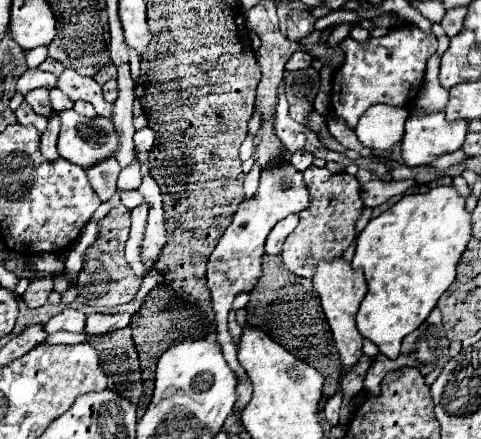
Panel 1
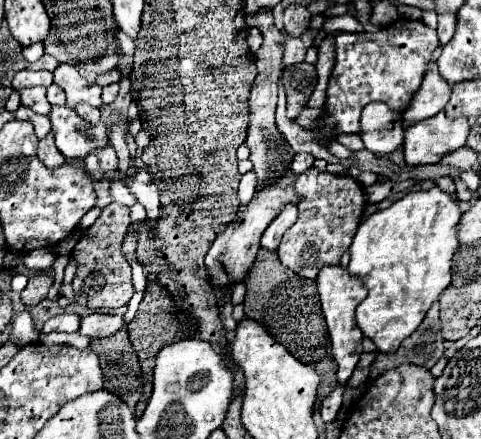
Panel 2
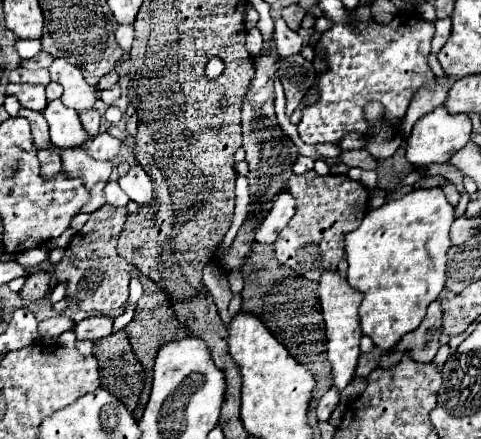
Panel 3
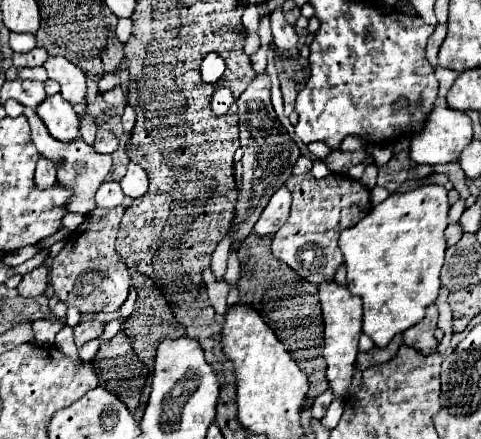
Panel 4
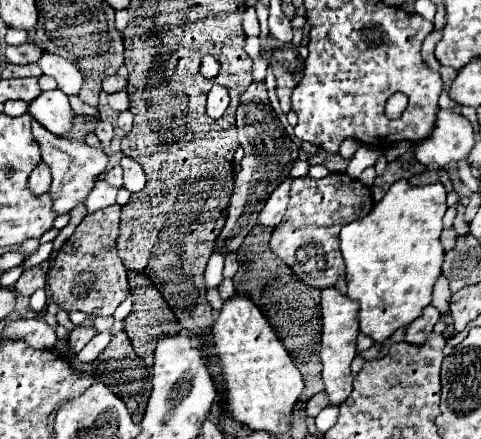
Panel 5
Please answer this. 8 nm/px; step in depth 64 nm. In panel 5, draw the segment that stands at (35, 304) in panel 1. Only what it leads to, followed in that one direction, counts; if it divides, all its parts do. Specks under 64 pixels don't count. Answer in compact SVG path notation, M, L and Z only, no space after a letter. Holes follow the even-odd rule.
M44 260L42 264L34 266L34 268L26 268L22 272L22 276L18 278L16 282L16 292L20 292L22 296L32 296L38 288L44 288L46 286L46 276L48 276L48 268L50 268L50 262Z

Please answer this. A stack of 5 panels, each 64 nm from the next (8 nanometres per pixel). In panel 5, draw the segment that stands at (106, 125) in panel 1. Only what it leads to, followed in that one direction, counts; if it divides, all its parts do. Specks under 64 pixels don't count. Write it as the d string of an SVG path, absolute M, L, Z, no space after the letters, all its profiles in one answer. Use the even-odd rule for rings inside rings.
M46 90L28 104L28 112L52 134L62 136L72 128L74 112L68 104L68 96L60 90Z

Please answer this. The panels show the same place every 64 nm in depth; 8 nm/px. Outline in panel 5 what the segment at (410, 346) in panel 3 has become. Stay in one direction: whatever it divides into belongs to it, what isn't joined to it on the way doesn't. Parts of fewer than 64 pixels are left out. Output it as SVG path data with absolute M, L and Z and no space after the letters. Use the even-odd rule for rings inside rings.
M430 304L422 310L422 314L408 326L406 330L406 342L410 344L422 344L426 340L426 336L432 332L434 324L438 322L440 312Z

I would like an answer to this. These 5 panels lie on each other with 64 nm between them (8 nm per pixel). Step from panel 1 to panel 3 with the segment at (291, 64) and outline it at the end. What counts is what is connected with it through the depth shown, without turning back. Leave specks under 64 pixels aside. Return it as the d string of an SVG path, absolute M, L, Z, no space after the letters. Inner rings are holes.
M284 18L274 20L274 42L276 42L278 54L284 56L284 58L298 54L300 48L302 48L302 38L298 36L298 32L288 28Z

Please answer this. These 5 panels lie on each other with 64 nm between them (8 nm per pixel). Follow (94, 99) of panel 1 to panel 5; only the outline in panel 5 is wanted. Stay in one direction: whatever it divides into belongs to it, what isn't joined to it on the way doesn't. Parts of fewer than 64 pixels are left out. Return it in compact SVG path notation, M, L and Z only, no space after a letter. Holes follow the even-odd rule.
M44 52L38 60L38 66L42 68L42 72L46 76L52 76L58 82L58 88L64 94L78 94L82 88L82 74L80 70L66 58L52 54L52 52Z

